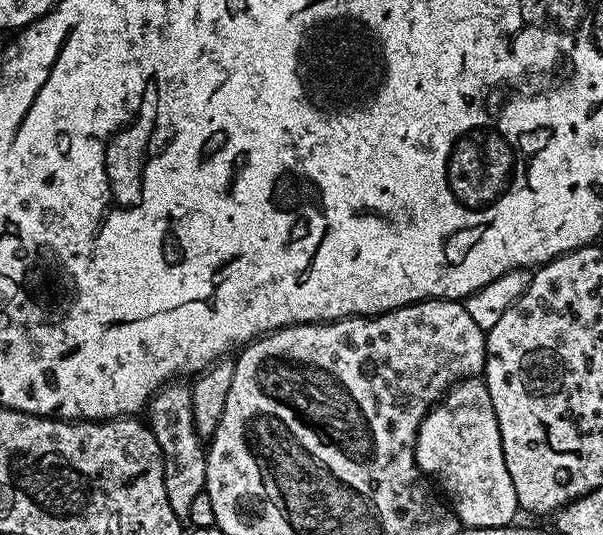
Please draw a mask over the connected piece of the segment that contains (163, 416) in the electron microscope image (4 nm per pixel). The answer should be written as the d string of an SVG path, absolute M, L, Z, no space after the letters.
M169 382L159 388L148 401L146 423L152 429L164 459L164 481L170 510L174 510L176 516L187 518L194 498L204 491L208 465L205 441L196 433L194 426L191 387L184 382Z

